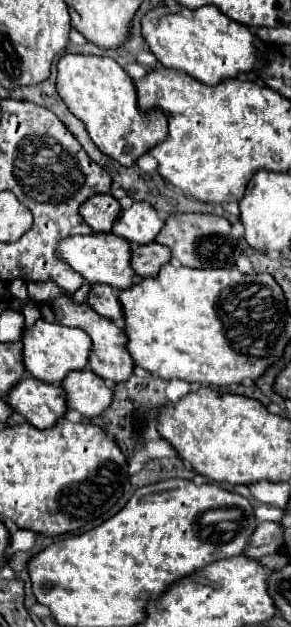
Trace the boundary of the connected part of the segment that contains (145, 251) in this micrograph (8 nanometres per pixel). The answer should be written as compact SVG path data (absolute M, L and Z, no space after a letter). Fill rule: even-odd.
M157 242L153 244L145 244L145 246L133 246L133 258L131 258L131 266L133 270L147 278L147 276L157 276L161 266L171 262L171 254L167 246L161 246Z

